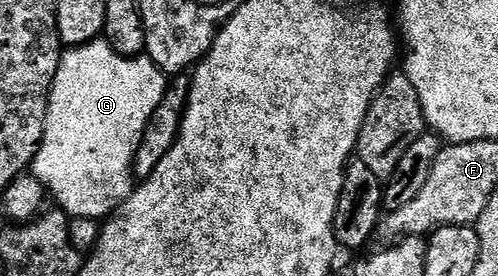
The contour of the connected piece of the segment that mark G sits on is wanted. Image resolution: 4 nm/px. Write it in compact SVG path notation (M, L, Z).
M103 41L89 42L86 46L76 46L64 53L59 63L49 132L43 135L43 143L33 163L34 175L40 182L56 187L60 200L67 202L65 210L71 218L103 220L123 205L133 189L135 155L143 143L143 134L149 129L151 119L169 89L168 75L158 61L127 62L125 55L118 54Z

